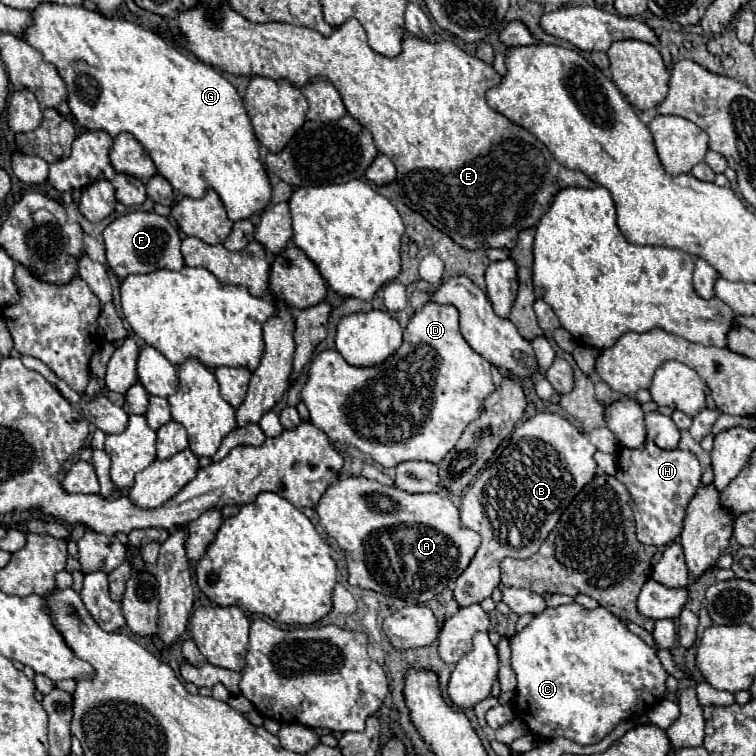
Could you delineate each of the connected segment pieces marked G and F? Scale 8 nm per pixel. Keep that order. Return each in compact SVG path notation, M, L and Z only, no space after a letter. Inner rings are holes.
M42 4L32 14L34 14L34 26L30 26L26 30L24 40L30 46L34 46L44 56L46 62L50 62L50 64L54 64L58 68L60 76L68 84L68 94L70 94L68 96L68 104L70 104L70 110L72 110L74 118L78 120L78 124L82 128L86 128L86 130L106 130L112 138L116 138L120 132L132 134L146 148L146 152L154 160L158 172L180 194L190 196L190 198L202 198L206 194L206 190L212 188L220 196L220 200L222 200L222 204L224 204L224 208L228 212L228 218L234 220L234 222L236 220L246 220L252 214L262 212L270 204L272 188L270 188L268 174L266 174L266 170L264 170L264 166L260 162L260 144L258 144L258 140L254 136L254 130L252 130L252 124L250 124L250 118L248 118L248 110L246 110L240 94L236 92L236 88L218 70L214 70L212 66L206 66L200 60L190 60L186 54L182 54L176 48L172 48L170 44L166 44L156 32L152 32L148 28L142 28L142 26L130 22L130 20L124 20L124 18L106 18L106 16L102 16L98 12L92 12L92 10L86 10L82 6L68 8L68 6L60 6L60 4Z
M128 212L110 222L104 230L106 262L110 270L122 280L130 274L150 274L156 270L182 270L184 260L180 254L180 236L168 218L156 212Z

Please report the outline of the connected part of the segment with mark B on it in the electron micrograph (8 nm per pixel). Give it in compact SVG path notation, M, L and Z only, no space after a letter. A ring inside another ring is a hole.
M542 412L516 426L502 454L462 498L462 524L478 532L482 544L470 566L456 580L454 598L458 606L482 602L492 594L500 584L500 562L506 556L526 560L538 552L572 498L594 478L594 452L596 446L562 416Z

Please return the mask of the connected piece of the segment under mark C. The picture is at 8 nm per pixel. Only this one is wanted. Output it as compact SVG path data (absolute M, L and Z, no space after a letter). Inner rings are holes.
M576 602L546 608L520 634L510 638L510 648L510 666L518 680L514 714L528 726L530 734L534 734L536 738L562 736L580 746L598 744L620 722L632 718L638 712L646 712L650 706L664 698L676 698L674 694L666 694L664 682L668 674L660 664L656 650L634 636L606 608L586 610Z

